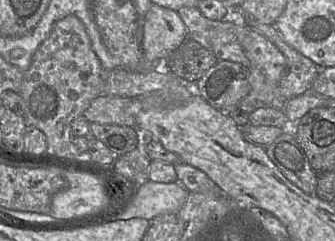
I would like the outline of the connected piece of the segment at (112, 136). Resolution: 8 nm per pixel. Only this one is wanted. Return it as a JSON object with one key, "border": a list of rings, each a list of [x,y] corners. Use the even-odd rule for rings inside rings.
{"border":[[[90,123],[90,135],[101,141],[114,155],[114,159],[138,147],[139,130],[115,124]]]}

